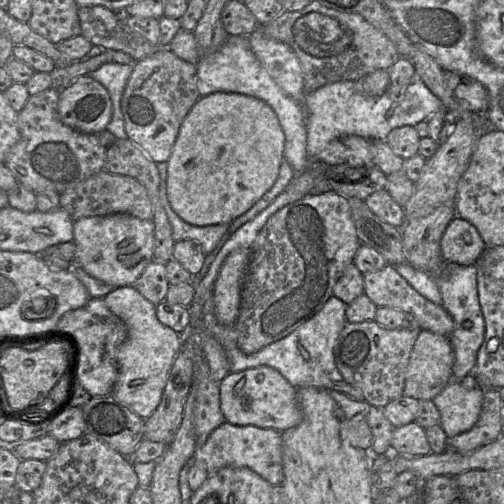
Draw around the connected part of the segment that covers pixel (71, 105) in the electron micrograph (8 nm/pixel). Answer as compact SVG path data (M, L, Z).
M83 75L60 90L58 115L67 126L98 134L106 130L112 116L107 89L89 75Z

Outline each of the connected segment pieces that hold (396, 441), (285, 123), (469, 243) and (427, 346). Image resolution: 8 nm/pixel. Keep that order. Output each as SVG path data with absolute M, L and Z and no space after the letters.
M412 422L394 428L391 440L391 452L402 456L427 456L432 453L425 430Z
M231 36L216 52L200 58L197 64L197 88L200 98L216 92L232 92L252 96L266 102L275 112L283 130L284 159L299 174L310 167L306 149L306 113L302 105L289 97L258 61L248 36Z
M456 215L445 229L440 247L446 262L468 266L476 263L486 244L474 225Z
M421 330L406 369L403 396L417 400L432 400L453 380L453 362L454 353L450 338Z

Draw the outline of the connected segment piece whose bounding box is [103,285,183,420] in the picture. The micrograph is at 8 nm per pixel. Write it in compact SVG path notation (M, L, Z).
M134 285L113 289L104 298L107 307L127 327L127 338L117 352L118 378L112 395L142 419L149 418L161 402L183 336L163 325L156 316L156 306L144 298Z

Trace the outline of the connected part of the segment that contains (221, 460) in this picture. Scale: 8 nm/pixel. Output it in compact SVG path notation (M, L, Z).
M226 421L209 435L204 444L196 447L193 461L203 465L210 474L224 467L249 468L273 486L281 486L284 480L282 445L280 431Z

